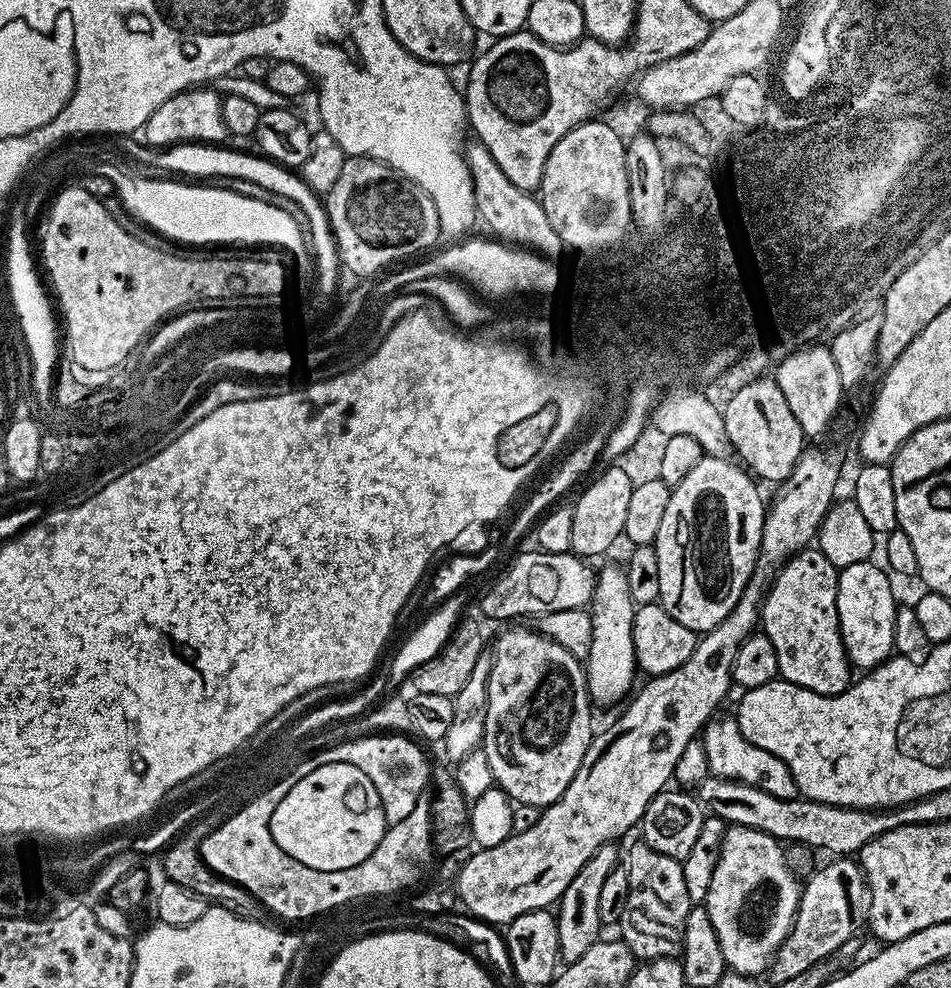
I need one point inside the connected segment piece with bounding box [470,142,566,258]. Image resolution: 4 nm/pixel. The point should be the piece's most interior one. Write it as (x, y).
(514, 216)

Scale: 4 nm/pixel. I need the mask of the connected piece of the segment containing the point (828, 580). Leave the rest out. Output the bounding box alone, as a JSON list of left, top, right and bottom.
[760,552,850,696]

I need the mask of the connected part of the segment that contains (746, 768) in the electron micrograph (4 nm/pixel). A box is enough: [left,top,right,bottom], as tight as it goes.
[702,714,797,800]

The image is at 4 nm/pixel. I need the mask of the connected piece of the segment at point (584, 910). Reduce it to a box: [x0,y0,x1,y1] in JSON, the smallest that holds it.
[555,842,622,965]

